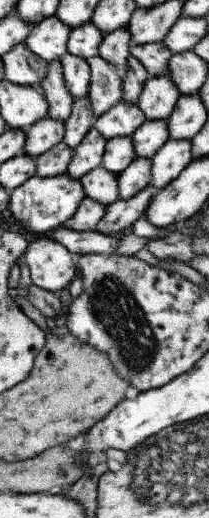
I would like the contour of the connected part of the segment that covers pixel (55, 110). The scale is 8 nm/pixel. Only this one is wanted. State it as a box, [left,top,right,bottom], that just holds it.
[37,60,74,122]

